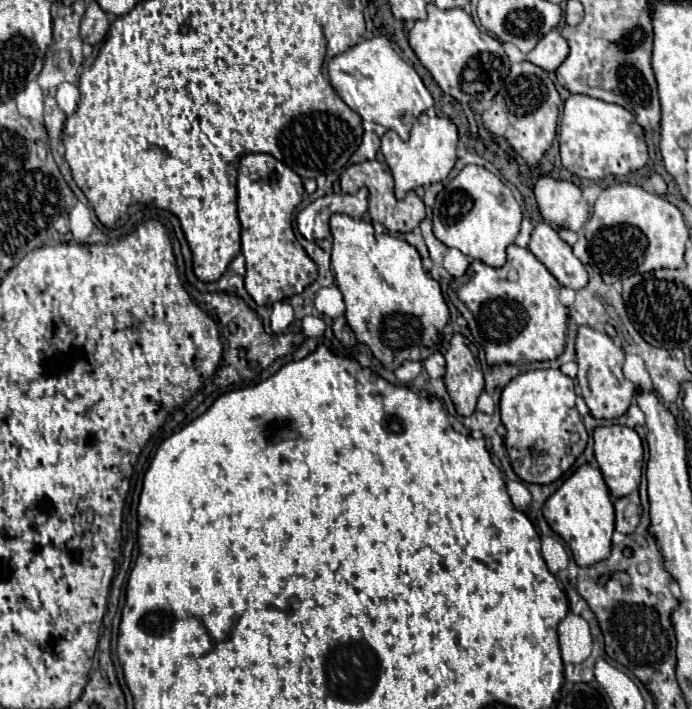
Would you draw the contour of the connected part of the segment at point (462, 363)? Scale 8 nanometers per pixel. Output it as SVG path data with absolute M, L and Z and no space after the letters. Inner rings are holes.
M454 334L446 352L446 390L460 416L470 416L476 410L476 400L484 390L482 370L462 334Z

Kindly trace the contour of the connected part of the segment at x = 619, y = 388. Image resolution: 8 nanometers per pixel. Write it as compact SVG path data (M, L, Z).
M578 326L576 334L576 364L578 364L578 386L582 392L582 398L594 418L620 418L636 392L636 386L624 378L622 364L624 364L624 352L620 346L612 342L612 338L604 332L596 332L590 326Z

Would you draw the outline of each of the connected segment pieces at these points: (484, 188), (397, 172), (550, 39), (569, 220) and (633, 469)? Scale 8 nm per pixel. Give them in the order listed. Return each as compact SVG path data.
M464 166L462 172L450 180L436 196L434 204L434 234L450 248L458 248L462 254L482 260L492 268L500 268L506 262L506 248L520 232L522 210L514 200L510 188L482 166Z
M422 114L410 132L410 140L404 142L394 130L388 130L382 136L382 154L386 158L386 164L394 176L396 182L396 198L402 200L406 192L418 188L418 186L430 186L434 182L446 180L452 166L456 164L456 144L458 144L458 132L456 126L448 118L440 118L434 114Z
M552 30L544 38L540 38L536 48L526 58L532 64L544 68L546 72L552 72L566 60L568 52L570 52L568 42L562 38L562 34L558 30Z
M542 176L534 186L534 194L542 218L556 228L578 232L590 218L590 206L572 182Z
M620 424L612 426L598 426L594 430L594 456L600 466L600 472L604 476L604 482L612 494L612 498L622 498L634 492L640 484L642 476L642 460L644 460L644 450L642 450L642 440L636 434L636 430Z

